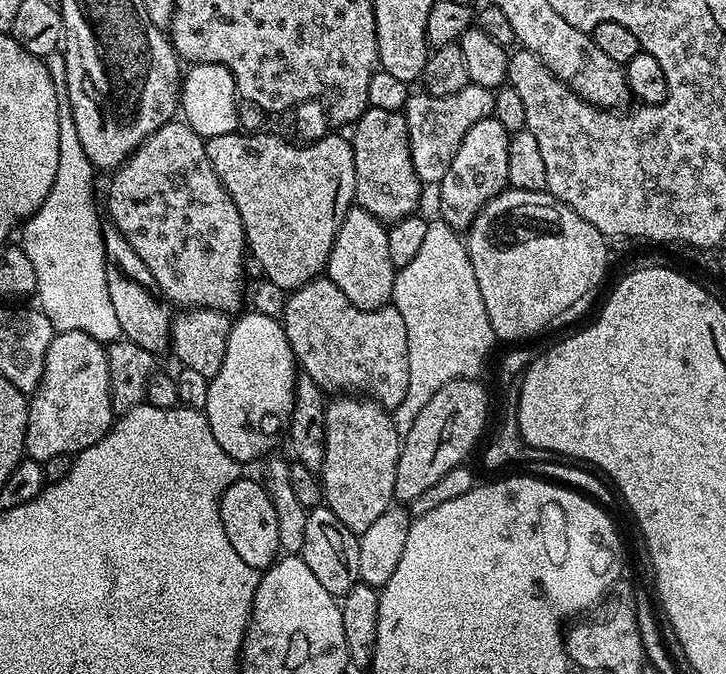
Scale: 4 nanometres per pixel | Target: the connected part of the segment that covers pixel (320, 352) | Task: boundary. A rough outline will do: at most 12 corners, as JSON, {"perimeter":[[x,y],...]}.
{"perimeter":[[328,278],[282,315],[287,351],[320,390],[354,356],[358,313]]}

